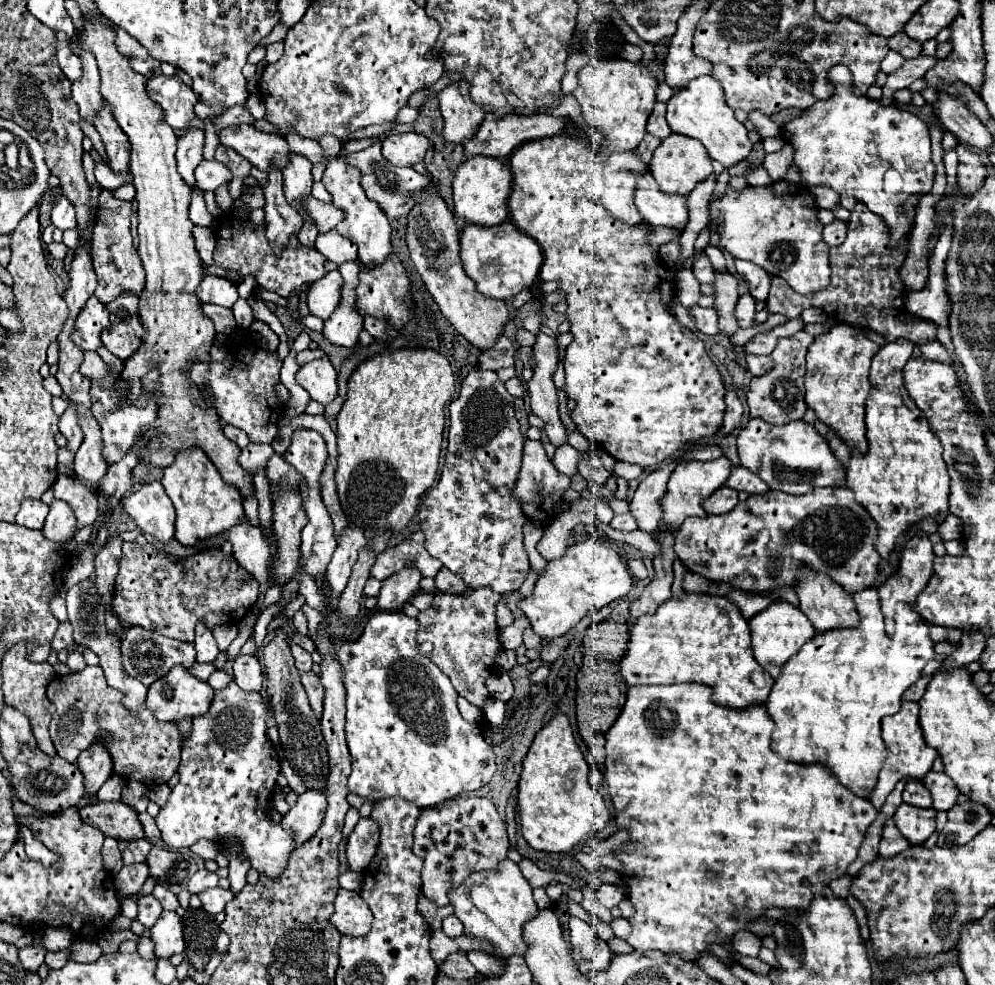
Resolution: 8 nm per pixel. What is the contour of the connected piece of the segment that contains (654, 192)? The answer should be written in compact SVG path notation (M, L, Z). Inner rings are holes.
M646 173L638 181L634 203L646 223L656 227L684 229L688 223L688 197L660 191L656 179Z

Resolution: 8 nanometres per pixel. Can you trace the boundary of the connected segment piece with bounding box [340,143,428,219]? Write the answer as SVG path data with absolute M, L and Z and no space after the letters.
M380 143L364 149L364 151L356 151L356 153L342 153L342 159L346 159L348 165L360 169L362 173L362 189L366 191L366 195L370 199L374 199L376 203L380 203L380 207L386 211L386 215L390 219L396 217L406 217L406 213L414 207L414 203L418 201L420 191L428 185L428 177L416 173L410 167L394 167L390 165L384 157L382 157L382 147Z

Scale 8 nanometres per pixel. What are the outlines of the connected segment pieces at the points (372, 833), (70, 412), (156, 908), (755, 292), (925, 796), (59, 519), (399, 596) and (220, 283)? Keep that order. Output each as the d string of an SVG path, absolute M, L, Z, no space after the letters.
M362 817L346 843L346 857L350 867L354 871L366 871L368 863L374 859L378 843L378 821L372 817Z
M68 399L68 409L64 411L64 415L60 417L60 433L66 435L68 439L68 449L78 451L78 447L82 445L84 433L78 425L78 403Z
M144 895L140 897L138 901L138 921L144 925L144 927L154 927L154 923L160 919L160 913L162 913L162 907L160 903L152 897L152 895Z
M736 259L734 265L736 265L738 275L748 283L750 295L754 299L766 301L768 289L770 289L770 275L766 271L762 271L762 267L754 267L754 263L746 263L746 261L740 261L740 259Z
M910 781L902 793L902 799L916 807L932 807L930 791L924 787L922 781Z
M54 499L50 503L50 513L44 523L44 535L52 541L64 541L76 531L76 515L66 501Z
M406 567L398 571L398 575L392 575L390 579L382 581L382 589L378 595L378 609L382 611L402 611L408 601L420 591L420 579L418 571L414 567Z
M206 275L198 287L198 297L202 299L202 303L232 307L238 301L238 287L226 277Z

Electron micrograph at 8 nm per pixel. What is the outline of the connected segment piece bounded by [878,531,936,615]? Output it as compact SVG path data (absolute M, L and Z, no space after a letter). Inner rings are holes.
M918 531L902 549L900 565L896 573L886 577L886 581L878 587L880 603L884 615L894 613L894 603L914 603L916 595L926 587L932 577L934 565L934 551L932 541L924 531Z

